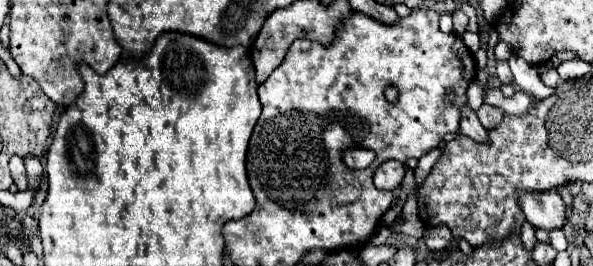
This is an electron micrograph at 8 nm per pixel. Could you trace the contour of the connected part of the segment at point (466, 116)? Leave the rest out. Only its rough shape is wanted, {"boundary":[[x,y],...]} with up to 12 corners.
{"boundary":[[465,106],[461,110],[461,134],[489,144],[489,132],[477,114]]}

